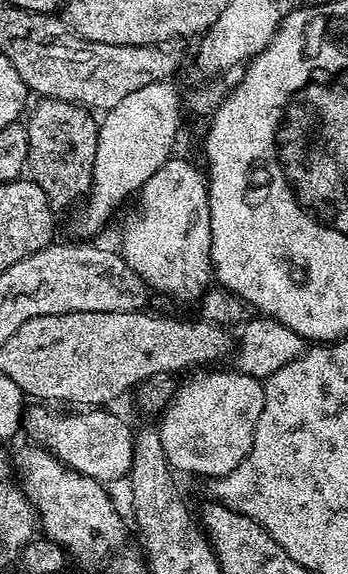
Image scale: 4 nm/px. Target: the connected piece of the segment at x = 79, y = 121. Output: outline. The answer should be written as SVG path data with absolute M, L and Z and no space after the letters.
M44 98L37 103L39 106L34 111L29 111L28 117L25 119L24 125L28 132L28 156L26 157L26 164L28 167L29 177L40 188L44 188L44 196L48 196L51 208L56 212L66 210L74 201L85 199L86 195L90 192L90 185L94 183L94 161L96 160L96 144L98 143L98 127L100 125L99 119L95 117L91 111L87 110L84 106L75 106L72 102L65 102L64 100L56 100L55 98Z

